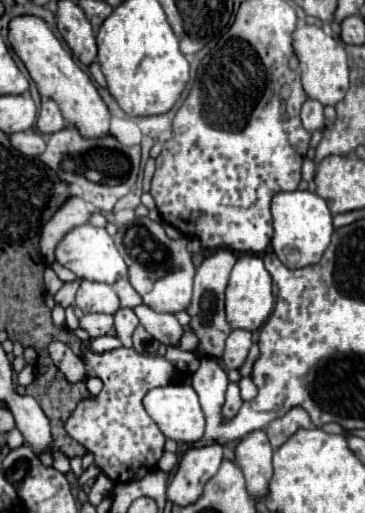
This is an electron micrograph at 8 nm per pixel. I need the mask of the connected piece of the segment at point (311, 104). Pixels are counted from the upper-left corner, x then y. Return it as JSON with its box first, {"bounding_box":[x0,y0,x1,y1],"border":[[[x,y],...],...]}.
{"bounding_box":[301,99,323,133],"border":[[[307,99],[301,107],[301,121],[309,133],[323,127],[323,105],[315,99]]]}

